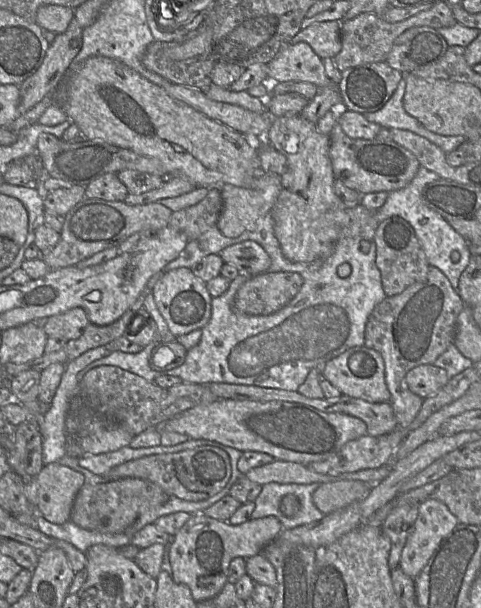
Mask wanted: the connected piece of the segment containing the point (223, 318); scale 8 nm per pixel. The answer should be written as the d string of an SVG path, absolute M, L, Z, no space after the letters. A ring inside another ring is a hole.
M270 212L260 217L253 230L246 230L237 237L229 238L224 236L219 229L210 229L201 235L197 241L206 244L204 258L210 254L219 254L222 249L246 240L253 240L260 244L271 259L271 265L267 272L297 272L303 278L303 284L296 295L280 310L269 315L246 315L234 311L234 299L238 289L248 280L248 275L239 273L229 284L227 291L219 297L212 299L212 314L206 326L201 331L201 340L193 348L187 350L184 363L170 370L151 368L151 357L161 343L155 340L145 346L139 353L125 353L121 351L111 352L104 358L96 360L86 366L77 374L78 391L79 383L83 376L91 369L100 366L116 366L128 372L141 376L150 383L160 375L175 376L182 380L182 383L208 384L226 383L258 386L263 388L275 388L281 390L297 391L298 387L305 381L309 371L318 368L321 373L322 367L331 359L345 352L352 347L364 345L365 326L368 316L373 309L385 297L381 273L376 266L376 246L371 241L368 253L362 253L359 248L360 237L345 237L338 240L331 255L324 261L311 263L293 262L288 260L282 253L280 243L274 233L274 220ZM348 263L351 266L351 273L347 277L340 277L337 273L338 266Z

